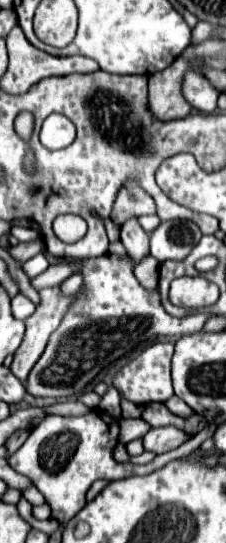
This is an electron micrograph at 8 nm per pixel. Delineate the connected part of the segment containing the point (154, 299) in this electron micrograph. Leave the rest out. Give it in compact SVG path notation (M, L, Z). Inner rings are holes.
M111 254L83 260L83 292L51 336L45 354L31 370L27 378L29 394L41 398L69 398L81 394L109 362L131 352L139 342L151 340L153 336L181 336L203 328L209 314L195 312L185 318L167 314L159 290L149 292L139 284L133 272L135 265L131 258L121 260Z

